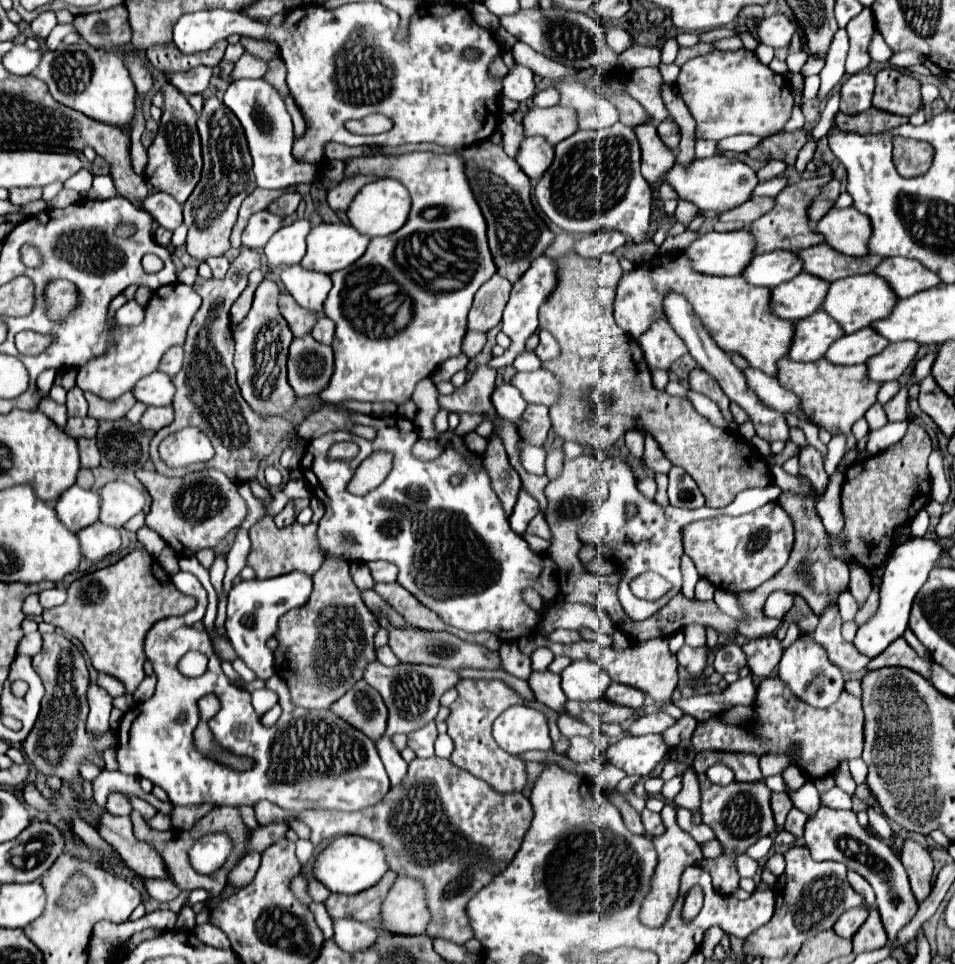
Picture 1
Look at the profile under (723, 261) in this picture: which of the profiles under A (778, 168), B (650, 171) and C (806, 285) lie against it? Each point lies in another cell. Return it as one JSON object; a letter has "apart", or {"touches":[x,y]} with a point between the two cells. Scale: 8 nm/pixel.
{"A":"apart","B":"apart","C":"apart"}

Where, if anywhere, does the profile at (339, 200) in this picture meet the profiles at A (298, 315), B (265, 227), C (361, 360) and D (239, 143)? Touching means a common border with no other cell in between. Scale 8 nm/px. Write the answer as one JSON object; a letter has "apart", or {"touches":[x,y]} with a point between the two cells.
{"A":"apart","B":"apart","C":{"touches":[360,174]},"D":"apart"}

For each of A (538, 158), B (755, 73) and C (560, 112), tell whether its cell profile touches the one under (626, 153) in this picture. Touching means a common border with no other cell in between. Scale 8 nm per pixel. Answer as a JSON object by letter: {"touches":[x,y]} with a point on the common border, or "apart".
{"A":{"touches":[548,167]},"B":"apart","C":{"touches":[565,138]}}

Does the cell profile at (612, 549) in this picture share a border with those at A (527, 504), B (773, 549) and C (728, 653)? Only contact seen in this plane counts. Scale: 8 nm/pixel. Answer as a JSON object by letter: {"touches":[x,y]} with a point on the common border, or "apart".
{"A":"apart","B":{"touches":[718,515]},"C":"apart"}

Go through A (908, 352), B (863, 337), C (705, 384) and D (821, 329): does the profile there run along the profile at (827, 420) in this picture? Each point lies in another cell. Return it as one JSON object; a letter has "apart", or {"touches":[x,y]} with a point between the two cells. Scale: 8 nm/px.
{"A":{"touches":[868,377]},"B":{"touches":[842,364]},"C":"apart","D":{"touches":[803,361]}}

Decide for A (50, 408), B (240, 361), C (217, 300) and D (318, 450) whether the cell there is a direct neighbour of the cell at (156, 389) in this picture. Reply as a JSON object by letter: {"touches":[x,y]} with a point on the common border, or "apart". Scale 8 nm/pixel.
{"A":"apart","B":"apart","C":{"touches":[175,390]},"D":"apart"}

